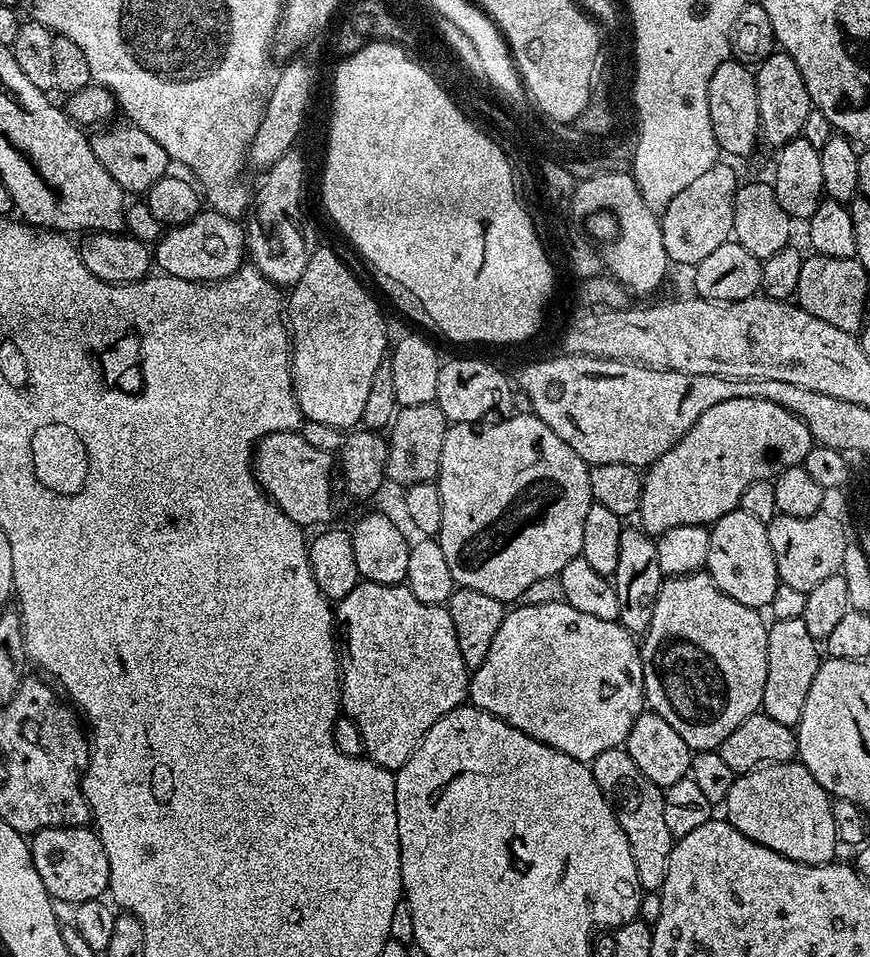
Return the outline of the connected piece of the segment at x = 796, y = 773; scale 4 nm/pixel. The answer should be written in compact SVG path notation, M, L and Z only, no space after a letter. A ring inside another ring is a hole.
M799 762L737 775L722 803L728 823L754 842L803 864L826 864L838 849L828 791Z

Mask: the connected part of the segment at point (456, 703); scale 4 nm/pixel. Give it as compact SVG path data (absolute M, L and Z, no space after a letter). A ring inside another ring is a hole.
M364 580L356 584L354 590L346 594L346 598L335 601L334 628L342 645L340 702L343 715L350 717L358 726L358 730L362 730L362 742L367 759L389 770L398 769L408 761L410 754L414 754L414 750L420 745L430 726L434 726L434 722L438 722L442 714L450 714L450 710L461 707L469 699L470 669L466 666L466 662L462 662L462 650L458 650L458 634L454 634L454 622L450 622L450 614L445 605L418 602L418 598L414 598L414 594L404 584L379 584Z

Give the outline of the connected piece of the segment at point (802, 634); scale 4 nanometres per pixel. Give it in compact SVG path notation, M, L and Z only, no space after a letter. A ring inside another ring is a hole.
M786 618L772 620L768 624L768 641L766 642L766 690L762 711L782 726L795 729L802 718L802 710L806 706L806 694L810 694L810 682L814 682L814 674L818 674L822 663L822 652L818 649L818 641L806 630L806 622L802 618Z

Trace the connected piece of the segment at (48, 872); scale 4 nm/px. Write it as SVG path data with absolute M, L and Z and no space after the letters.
M91 827L83 828L43 828L31 833L30 847L34 870L38 870L38 878L42 878L42 886L46 886L53 901L69 906L82 902L101 899L108 892L110 882L110 862L106 858L106 846L102 846L100 836Z

